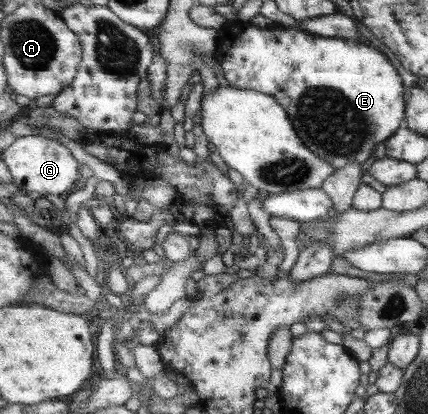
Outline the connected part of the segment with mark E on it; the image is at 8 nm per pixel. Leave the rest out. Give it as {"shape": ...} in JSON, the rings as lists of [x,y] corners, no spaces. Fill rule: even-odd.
{"shape":[[[274,25],[266,29],[252,26],[242,34],[232,34],[233,45],[221,53],[222,67],[230,86],[256,90],[277,98],[286,108],[304,143],[323,160],[334,164],[337,170],[350,164],[365,163],[374,156],[378,144],[396,135],[406,121],[408,100],[404,78],[386,54],[375,47],[354,40],[326,38]],[[332,126],[342,126],[332,134]]]}

